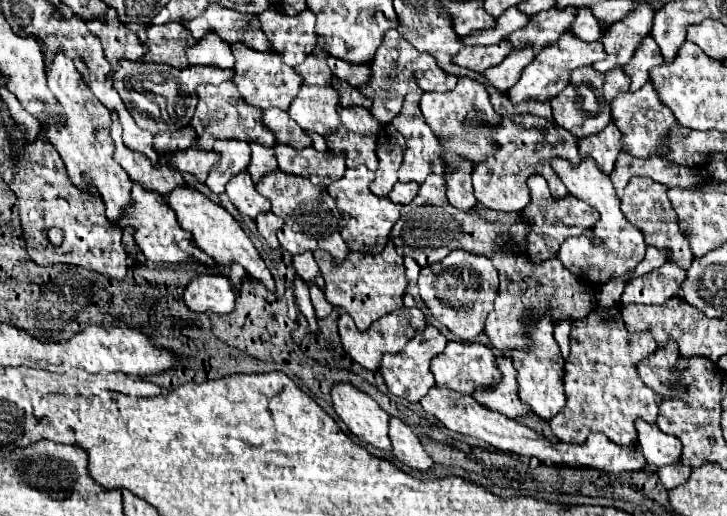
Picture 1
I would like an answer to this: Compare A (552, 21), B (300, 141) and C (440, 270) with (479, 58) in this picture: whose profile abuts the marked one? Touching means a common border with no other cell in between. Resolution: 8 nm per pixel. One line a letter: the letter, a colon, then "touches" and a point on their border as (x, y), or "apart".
A: touches (509, 42)
B: apart
C: apart

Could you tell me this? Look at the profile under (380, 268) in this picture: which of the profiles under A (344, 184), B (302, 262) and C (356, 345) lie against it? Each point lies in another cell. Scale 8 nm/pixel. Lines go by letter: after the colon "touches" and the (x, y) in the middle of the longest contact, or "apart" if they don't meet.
A: touches (368, 253)
B: touches (315, 261)
C: touches (371, 322)

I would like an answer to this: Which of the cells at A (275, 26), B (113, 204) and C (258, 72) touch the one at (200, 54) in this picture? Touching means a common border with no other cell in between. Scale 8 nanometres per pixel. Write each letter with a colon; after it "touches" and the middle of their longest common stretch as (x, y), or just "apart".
A: apart
B: apart
C: touches (233, 56)

